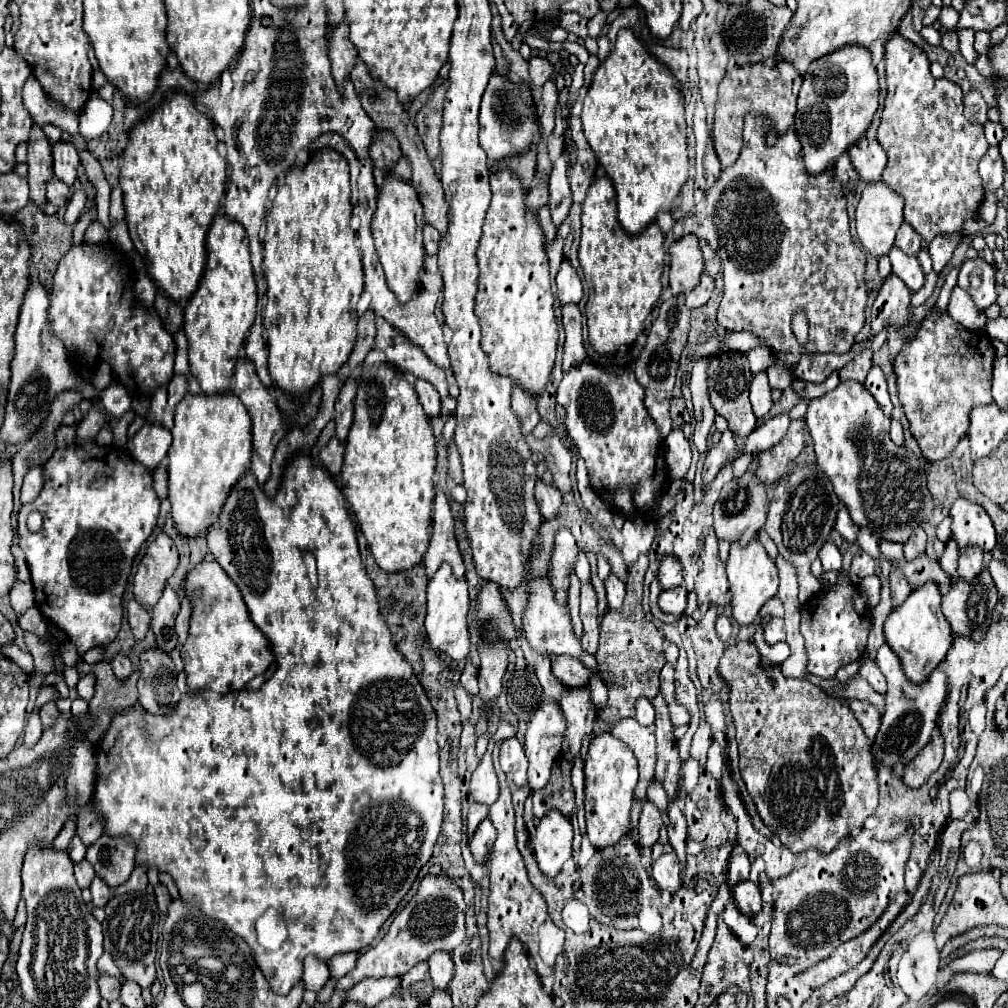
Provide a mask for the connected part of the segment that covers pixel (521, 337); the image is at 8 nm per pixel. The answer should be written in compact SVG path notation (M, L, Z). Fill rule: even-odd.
M509 170L491 174L491 192L493 198L485 216L483 236L477 248L479 290L475 296L475 314L481 324L481 346L489 356L491 372L515 380L529 396L537 398L545 392L545 386L551 380L557 354L557 324L553 314L549 262L535 214L525 212L525 194L519 186L519 180Z

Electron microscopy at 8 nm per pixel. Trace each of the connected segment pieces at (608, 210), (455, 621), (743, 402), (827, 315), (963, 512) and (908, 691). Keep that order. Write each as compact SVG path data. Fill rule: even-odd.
M607 176L595 178L587 190L581 212L581 244L579 244L579 262L583 268L583 278L589 286L589 300L585 306L589 342L597 354L615 354L621 346L629 346L643 332L645 320L651 314L659 294L661 294L661 274L665 268L665 250L663 250L663 232L657 222L651 222L641 234L629 234L621 228L615 218L615 188Z
M441 566L437 574L429 580L427 586L427 616L425 616L425 630L429 646L443 654L449 662L461 662L469 654L469 630L467 630L467 612L469 612L469 594L467 582L457 580L451 574L449 566Z
M721 350L717 352L707 368L707 384L709 384L709 396L711 396L711 404L715 408L717 414L721 414L727 422L729 428L735 436L739 438L749 438L749 434L755 430L757 418L751 410L749 404L749 386L751 386L751 368L749 368L749 360L747 354L735 352L735 350Z
M749 114L745 116L745 128L743 128L743 148L741 154L737 158L737 162L731 168L725 168L719 176L719 180L715 182L715 186L709 190L707 200L705 200L705 208L697 214L697 216L687 216L679 222L673 224L673 232L675 236L685 236L685 234L695 234L699 238L705 238L709 242L709 246L719 254L721 264L723 264L723 284L725 284L725 294L719 306L719 314L717 314L717 322L733 332L751 332L757 334L759 338L763 338L767 342L767 346L771 346L783 360L785 364L795 364L799 360L799 356L803 352L831 352L831 354L845 354L851 346L853 346L853 338L855 334L863 328L865 324L865 304L867 304L867 288L863 282L863 274L865 274L865 252L857 252L857 246L853 244L852 235L850 233L850 223L847 213L847 203L843 203L845 198L841 184L837 184L837 180L829 178L827 172L823 172L821 176L809 176L805 172L805 166L801 164L801 144L797 140L795 130L791 128L785 136L781 136L781 140L777 140L775 146L769 146L765 142L765 132L767 132L767 124L763 120L763 116L757 114ZM803 310L807 314L807 322L809 322L809 340L801 346L791 330L791 318L793 312Z
M957 500L951 508L951 522L953 540L959 548L977 546L983 552L991 552L995 548L993 522L979 504L971 504L969 500Z
M883 644L877 650L875 662L879 664L879 670L887 680L887 694L885 694L885 714L881 718L881 728L869 752L875 768L889 768L897 776L901 776L903 768L921 752L921 748L927 746L931 732L937 726L937 718L945 702L947 680L945 674L937 668L937 672L933 672L933 676L925 684L909 684L905 680L905 674L901 672L901 662L897 660L897 656L893 656L893 650L887 644Z

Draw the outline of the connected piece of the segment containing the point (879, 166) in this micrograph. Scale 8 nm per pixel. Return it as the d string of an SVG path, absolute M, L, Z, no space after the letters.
M863 136L859 144L855 144L849 150L849 158L861 180L865 180L867 184L881 180L883 168L887 164L887 156L885 150L877 144L877 140L867 140Z

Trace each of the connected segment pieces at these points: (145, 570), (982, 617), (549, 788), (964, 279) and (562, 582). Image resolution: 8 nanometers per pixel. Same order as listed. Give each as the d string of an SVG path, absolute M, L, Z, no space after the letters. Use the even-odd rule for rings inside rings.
M159 532L149 544L145 556L141 558L135 574L135 598L149 610L161 596L167 578L175 572L179 564L179 554L173 540Z
M983 568L981 576L977 576L973 584L965 584L963 580L957 580L951 586L951 590L943 596L943 616L949 622L953 636L969 636L973 640L981 640L991 624L991 614L997 600L999 600L999 594L987 568Z
M563 756L557 758L557 764L553 766L549 784L541 790L533 792L533 812L535 818L547 816L551 810L559 810L563 816L571 818L575 812L575 792L571 788L571 768Z
M983 258L965 260L959 268L957 286L969 292L979 310L987 310L997 300L995 288L995 268Z
M559 530L555 536L555 552L551 560L551 574L549 580L553 584L553 592L557 598L557 604L565 606L569 598L569 578L575 572L579 548L575 544L575 538L569 530Z

